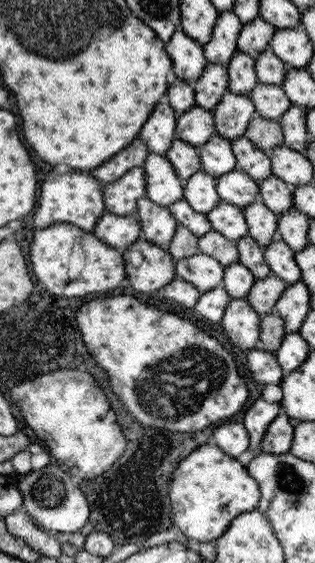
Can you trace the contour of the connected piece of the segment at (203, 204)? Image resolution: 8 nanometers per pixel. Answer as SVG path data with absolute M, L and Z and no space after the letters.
M202 169L187 177L182 188L184 201L197 213L209 213L220 203L215 191L215 178Z

